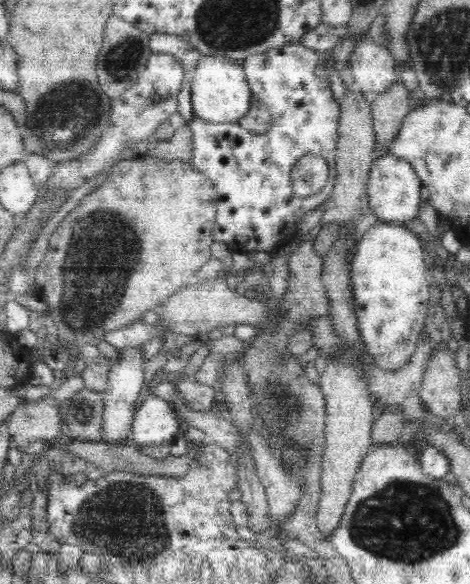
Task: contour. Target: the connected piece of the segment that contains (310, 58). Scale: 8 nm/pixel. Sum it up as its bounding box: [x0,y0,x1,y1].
[187,43,340,253]

